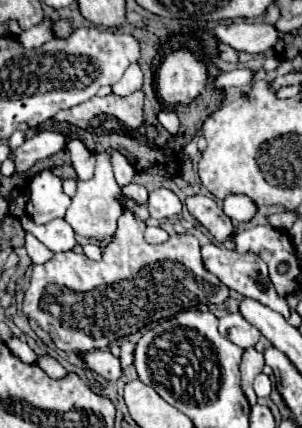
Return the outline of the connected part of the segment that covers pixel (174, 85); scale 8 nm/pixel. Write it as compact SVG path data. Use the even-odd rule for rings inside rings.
M176 50L164 58L156 74L156 90L166 104L188 104L208 83L206 64L188 50Z

